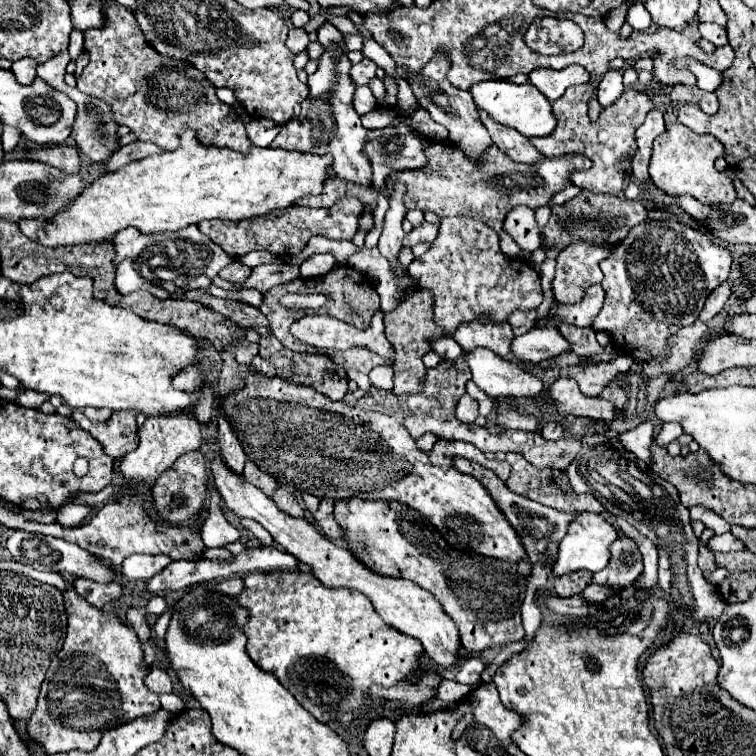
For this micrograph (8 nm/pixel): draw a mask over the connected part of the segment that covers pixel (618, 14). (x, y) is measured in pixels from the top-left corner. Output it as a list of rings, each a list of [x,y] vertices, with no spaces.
[[[625,4],[623,8],[617,8],[613,14],[607,14],[605,16],[605,24],[609,24],[609,30],[613,30],[613,32],[619,32],[619,28],[623,26],[623,22],[625,22],[625,14],[627,14],[627,8],[629,8],[631,4]]]

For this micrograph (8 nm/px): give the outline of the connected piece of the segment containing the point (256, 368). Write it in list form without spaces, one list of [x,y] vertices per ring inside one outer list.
[[[259,356],[253,358],[253,372],[257,372],[257,376],[261,376],[261,378],[273,378],[275,376],[273,364],[269,364],[267,360],[259,360]]]

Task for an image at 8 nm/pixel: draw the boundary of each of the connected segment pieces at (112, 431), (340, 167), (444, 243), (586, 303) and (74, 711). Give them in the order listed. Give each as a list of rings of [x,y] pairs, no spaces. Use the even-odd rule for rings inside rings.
[[[75,410],[71,416],[83,430],[91,432],[105,448],[105,452],[113,458],[123,458],[131,452],[137,442],[137,412],[135,410],[119,410],[113,412],[105,422],[91,422],[81,410]]]
[[[325,22],[317,30],[317,42],[325,48],[319,58],[319,68],[315,74],[309,76],[309,96],[301,102],[301,114],[281,126],[279,136],[271,142],[273,148],[285,150],[299,150],[311,154],[331,154],[333,156],[333,170],[341,180],[369,186],[371,172],[365,154],[361,152],[367,138],[378,138],[394,135],[407,135],[413,131],[410,118],[397,118],[387,128],[366,130],[361,126],[361,116],[353,108],[353,94],[355,84],[349,76],[351,62],[349,62],[349,48],[345,44],[343,32],[339,32],[333,24]]]
[[[441,218],[439,236],[433,246],[408,266],[419,288],[433,294],[433,320],[439,328],[455,334],[459,324],[487,316],[493,324],[507,322],[515,310],[531,312],[543,302],[541,278],[531,262],[507,258],[499,248],[499,234],[473,218]]]
[[[593,284],[585,290],[585,296],[575,302],[575,304],[559,304],[557,300],[553,300],[551,308],[549,308],[549,318],[553,318],[547,326],[555,328],[559,324],[573,324],[573,326],[591,326],[593,318],[599,314],[601,306],[603,306],[605,294],[601,284]]]
[[[65,580],[65,590],[61,594],[67,614],[67,638],[47,670],[37,710],[33,718],[29,718],[27,722],[29,738],[41,744],[47,754],[69,750],[93,750],[99,744],[105,730],[161,710],[157,694],[145,688],[143,680],[147,672],[143,672],[143,650],[133,626],[121,622],[115,612],[103,612],[101,608],[91,606],[83,596],[75,592],[73,582],[69,580]]]

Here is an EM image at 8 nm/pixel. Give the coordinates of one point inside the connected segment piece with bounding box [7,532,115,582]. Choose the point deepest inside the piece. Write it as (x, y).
(55, 555)

